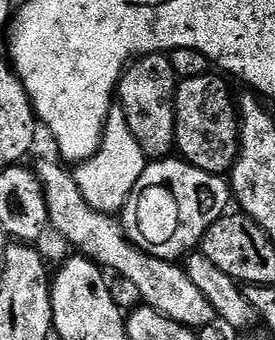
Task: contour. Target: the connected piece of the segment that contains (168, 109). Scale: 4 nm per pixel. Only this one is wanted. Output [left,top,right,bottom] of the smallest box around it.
[118,53,178,160]

